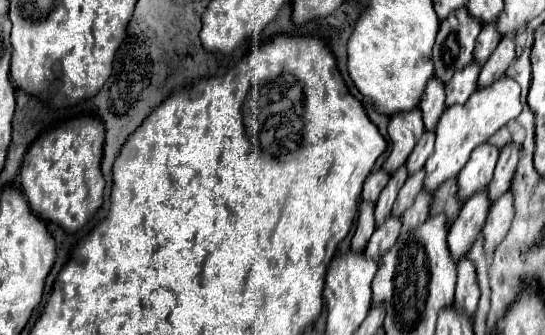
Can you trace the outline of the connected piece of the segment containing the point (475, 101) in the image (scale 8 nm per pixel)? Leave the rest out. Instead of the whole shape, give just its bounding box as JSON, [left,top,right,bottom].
[424,76,522,194]

